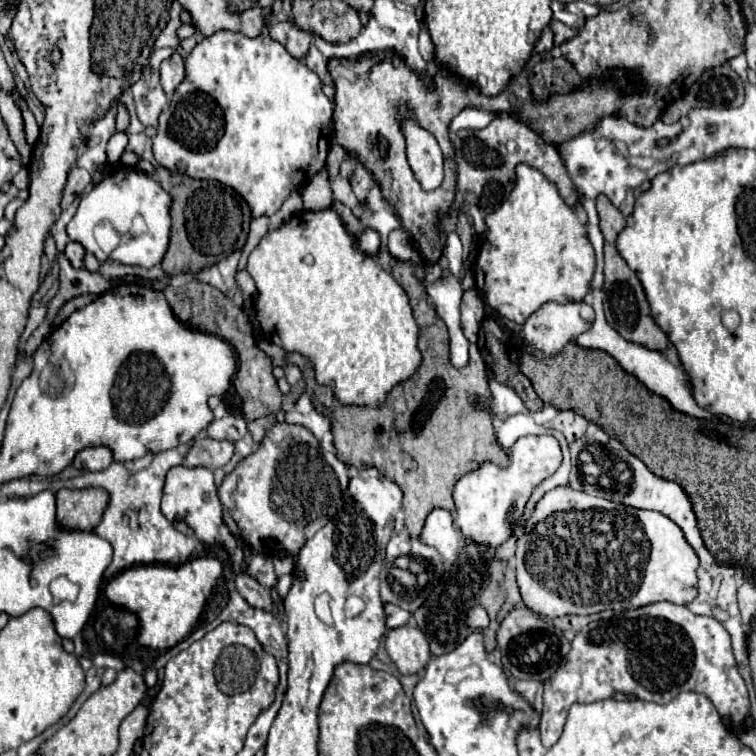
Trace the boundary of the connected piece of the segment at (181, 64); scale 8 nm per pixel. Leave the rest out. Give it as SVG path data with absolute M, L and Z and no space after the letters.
M175 52L161 64L161 86L171 96L175 88L185 80L185 60Z

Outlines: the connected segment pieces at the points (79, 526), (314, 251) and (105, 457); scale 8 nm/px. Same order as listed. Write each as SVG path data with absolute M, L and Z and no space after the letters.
M103 488L57 492L57 520L71 530L93 530L109 506L109 494Z
M333 208L317 212L303 210L297 216L291 216L275 234L263 236L249 256L247 272L257 286L255 308L263 332L283 350L307 356L315 364L317 382L333 384L339 402L359 406L381 404L387 392L395 384L407 380L419 366L419 328L405 290L375 258L363 254Z
M89 446L89 448L83 448L81 452L77 452L77 456L75 456L77 466L83 470L91 470L91 472L107 468L107 464L111 464L111 460L113 460L113 452L107 446Z

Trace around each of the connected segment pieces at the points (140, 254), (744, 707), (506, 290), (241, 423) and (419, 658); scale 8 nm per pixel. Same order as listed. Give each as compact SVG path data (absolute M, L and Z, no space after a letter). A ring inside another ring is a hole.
M135 168L119 170L119 172L103 178L97 186L93 186L91 192L87 192L81 198L77 214L67 224L67 234L73 242L83 244L87 252L95 254L99 258L99 262L117 260L121 264L135 264L135 266L151 268L161 262L163 252L167 250L169 226L171 226L169 204L171 204L171 196L153 178L147 178L147 174L137 172ZM137 216L141 216L145 222L145 230L141 234L131 232ZM105 224L111 224L115 230L113 234L117 234L117 238L111 238L111 240L115 240L115 242L111 242L115 246L103 248L103 244L97 238L99 226L105 226Z
M655 602L637 610L621 612L611 620L591 622L575 636L575 640L571 642L571 650L565 656L565 662L545 684L543 712L539 722L543 746L551 748L559 740L571 704L607 700L617 692L635 694L641 700L651 700L657 704L667 704L681 692L705 694L713 702L721 718L725 718L729 728L735 732L745 730L745 720L751 716L747 686L737 670L729 632L723 628L723 624L719 624L719 620L693 614L685 606L675 606L671 602Z
M517 164L515 176L517 180L509 198L499 210L485 218L487 232L475 264L475 286L495 312L523 324L545 302L565 304L571 300L583 300L589 292L589 282L595 270L595 252L585 226L573 214L571 206L567 206L559 196L557 188L539 170L527 164Z
M225 416L225 418L219 418L219 420L213 420L207 428L207 434L209 436L215 436L217 440L239 440L243 438L247 432L247 422L245 418L241 416Z
M399 626L387 632L385 648L401 674L415 674L425 668L431 652L425 634L417 626Z

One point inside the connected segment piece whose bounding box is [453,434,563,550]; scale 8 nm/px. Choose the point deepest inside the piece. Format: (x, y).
(489, 501)

